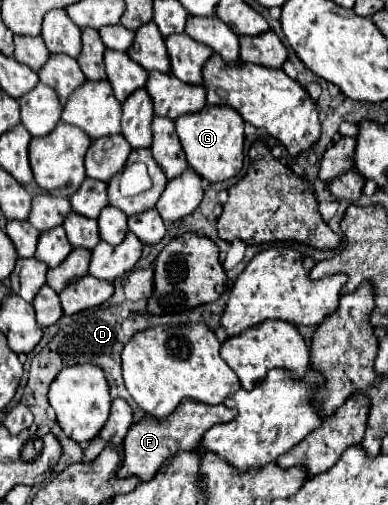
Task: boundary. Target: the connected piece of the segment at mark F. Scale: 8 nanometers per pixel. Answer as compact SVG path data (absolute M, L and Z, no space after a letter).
M186 398L164 420L158 420L158 418L152 418L152 416L142 418L138 424L134 424L128 430L128 434L124 438L124 444L122 444L122 448L124 448L124 460L122 460L122 466L118 470L118 476L120 478L136 476L142 482L148 482L158 472L158 468L162 466L162 462L166 458L170 458L176 452L196 450L196 446L198 446L198 442L200 442L200 438L204 436L206 430L210 430L216 424L230 422L234 416L236 416L236 410L224 408L222 404L220 406L204 406L204 404L196 402L196 400Z

